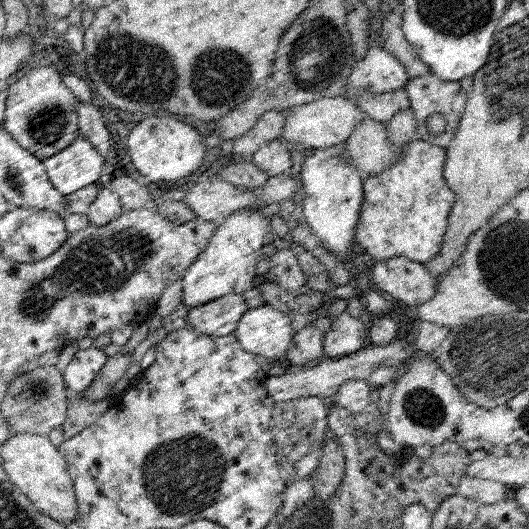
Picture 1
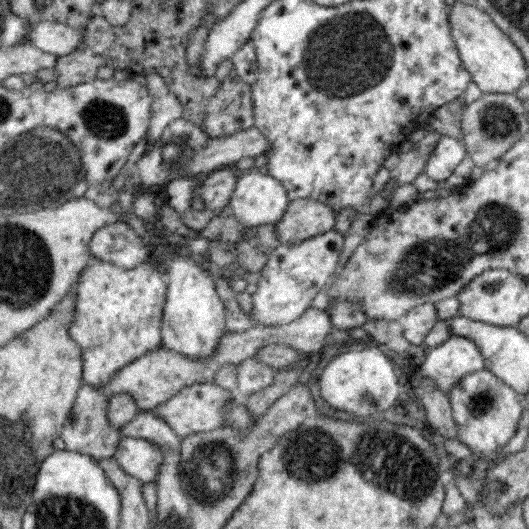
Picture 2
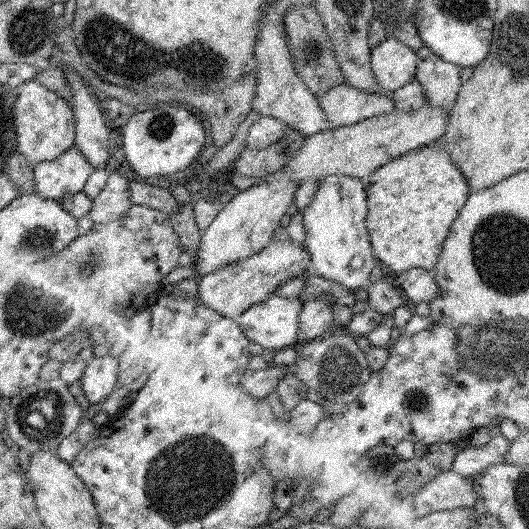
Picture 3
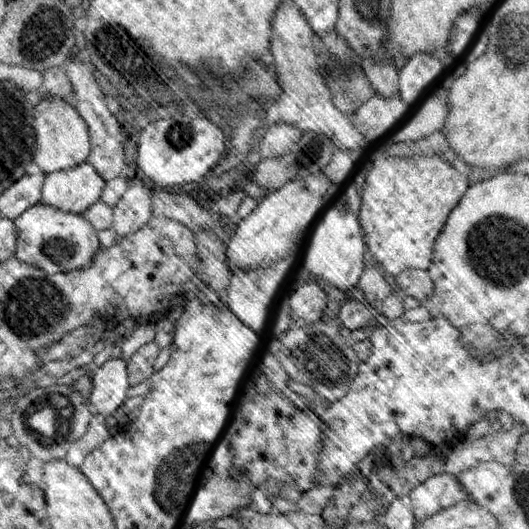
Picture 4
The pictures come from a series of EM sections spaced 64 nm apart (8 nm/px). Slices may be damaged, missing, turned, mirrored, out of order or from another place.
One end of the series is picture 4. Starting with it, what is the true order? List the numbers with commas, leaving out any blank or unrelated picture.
4, 3, 2, 1

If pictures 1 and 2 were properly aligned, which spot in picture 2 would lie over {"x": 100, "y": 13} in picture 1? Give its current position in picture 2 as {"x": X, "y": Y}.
{"x": 427, "y": 517}

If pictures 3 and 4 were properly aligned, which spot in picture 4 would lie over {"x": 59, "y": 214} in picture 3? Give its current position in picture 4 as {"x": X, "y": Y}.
{"x": 73, "y": 223}

